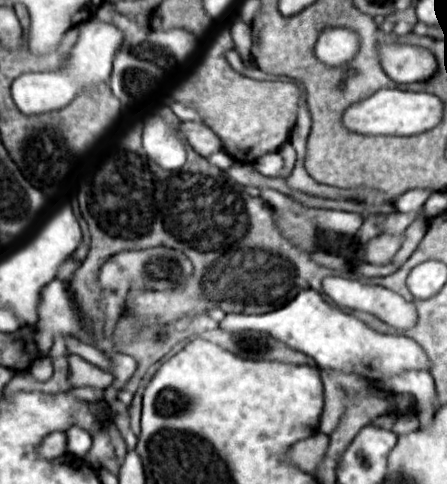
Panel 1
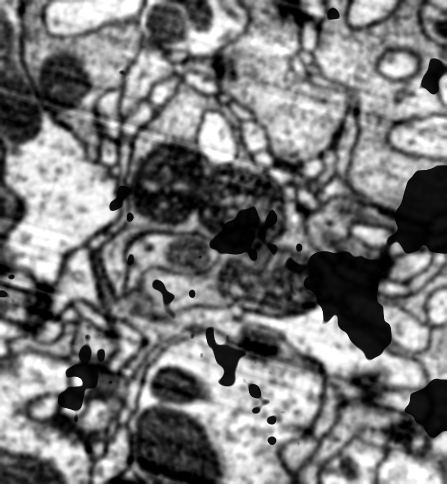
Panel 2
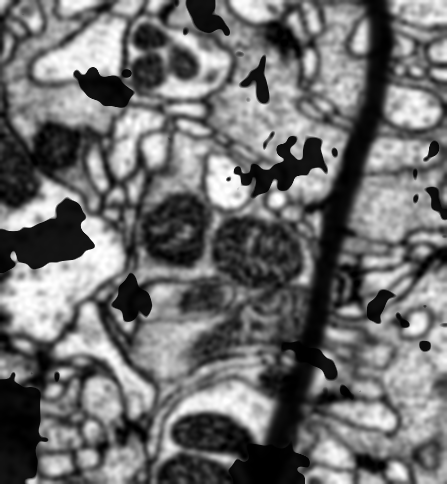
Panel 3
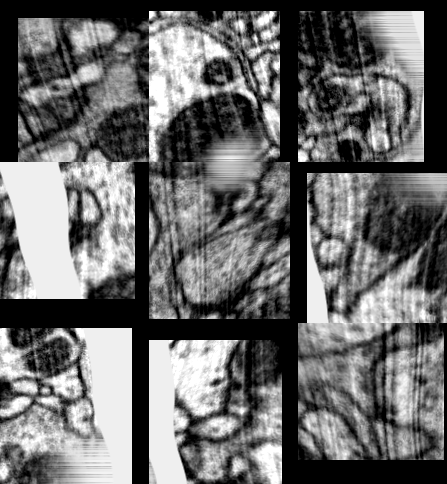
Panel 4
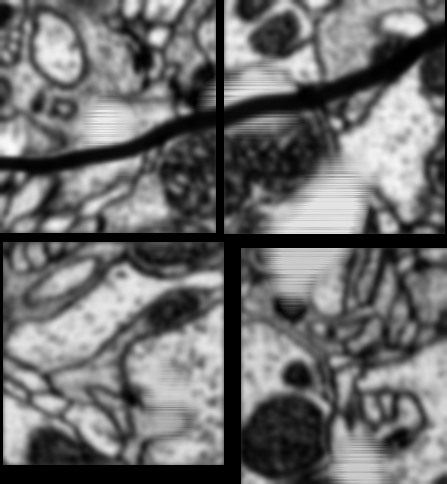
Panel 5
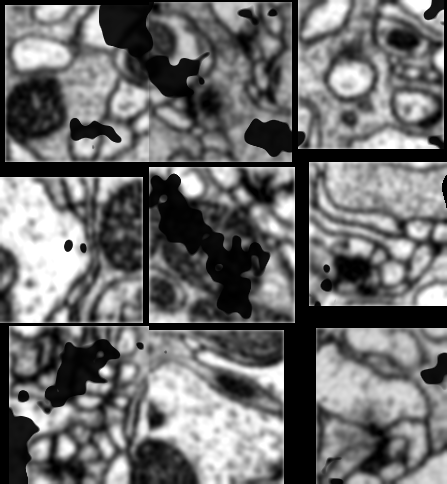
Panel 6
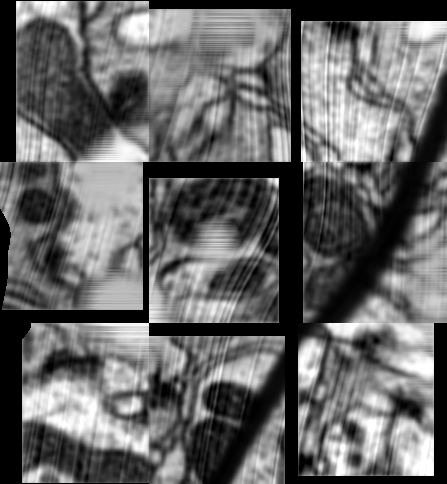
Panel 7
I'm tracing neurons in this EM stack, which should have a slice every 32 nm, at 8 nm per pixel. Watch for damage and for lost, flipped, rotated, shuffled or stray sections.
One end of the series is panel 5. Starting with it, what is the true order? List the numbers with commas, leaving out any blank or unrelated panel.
5, 4, 6, 1, 2, 7, 3

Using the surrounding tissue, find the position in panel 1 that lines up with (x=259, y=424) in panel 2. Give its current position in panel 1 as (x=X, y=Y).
(x=264, y=428)

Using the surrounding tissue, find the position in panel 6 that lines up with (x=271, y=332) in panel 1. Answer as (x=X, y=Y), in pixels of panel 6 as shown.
(x=252, y=380)

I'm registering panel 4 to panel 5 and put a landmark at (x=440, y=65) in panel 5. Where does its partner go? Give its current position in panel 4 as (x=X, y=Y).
(x=444, y=248)

